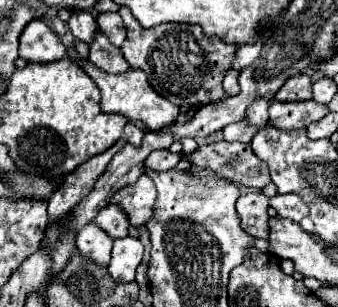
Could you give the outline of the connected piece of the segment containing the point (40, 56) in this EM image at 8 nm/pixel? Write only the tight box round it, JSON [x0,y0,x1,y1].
[20,19,66,63]

